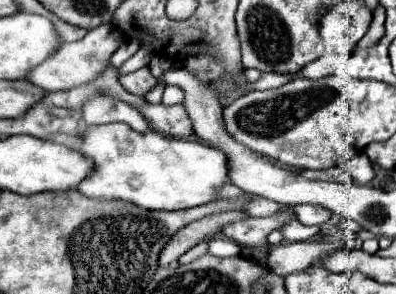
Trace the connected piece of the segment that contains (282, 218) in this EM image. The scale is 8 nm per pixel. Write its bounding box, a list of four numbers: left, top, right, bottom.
[222,207,294,247]

